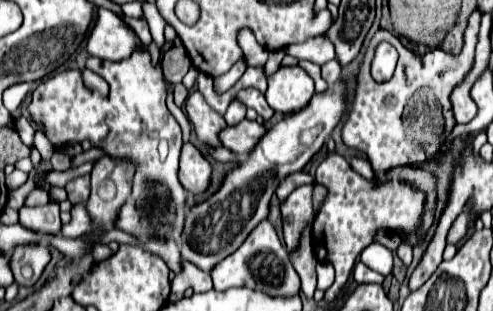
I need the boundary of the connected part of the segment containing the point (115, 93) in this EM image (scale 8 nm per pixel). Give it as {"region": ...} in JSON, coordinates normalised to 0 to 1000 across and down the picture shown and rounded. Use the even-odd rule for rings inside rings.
{"region":[[[274,167],[266,186],[245,199],[221,199],[205,186],[176,186],[172,206],[181,225],[201,238],[221,270],[221,373],[217,405],[221,431],[201,463],[201,476],[241,514],[262,514],[274,534],[270,598],[266,598],[266,643],[258,643],[233,714],[229,733],[241,733],[266,752],[278,778],[298,785],[302,772],[343,772],[355,752],[367,752],[371,707],[375,707],[375,637],[379,617],[363,592],[363,502],[367,502],[367,412],[351,367],[339,347],[339,289],[343,270],[331,244],[327,206],[310,206],[302,167]],[[335,450],[343,463],[343,495],[327,521],[318,469]]]}

